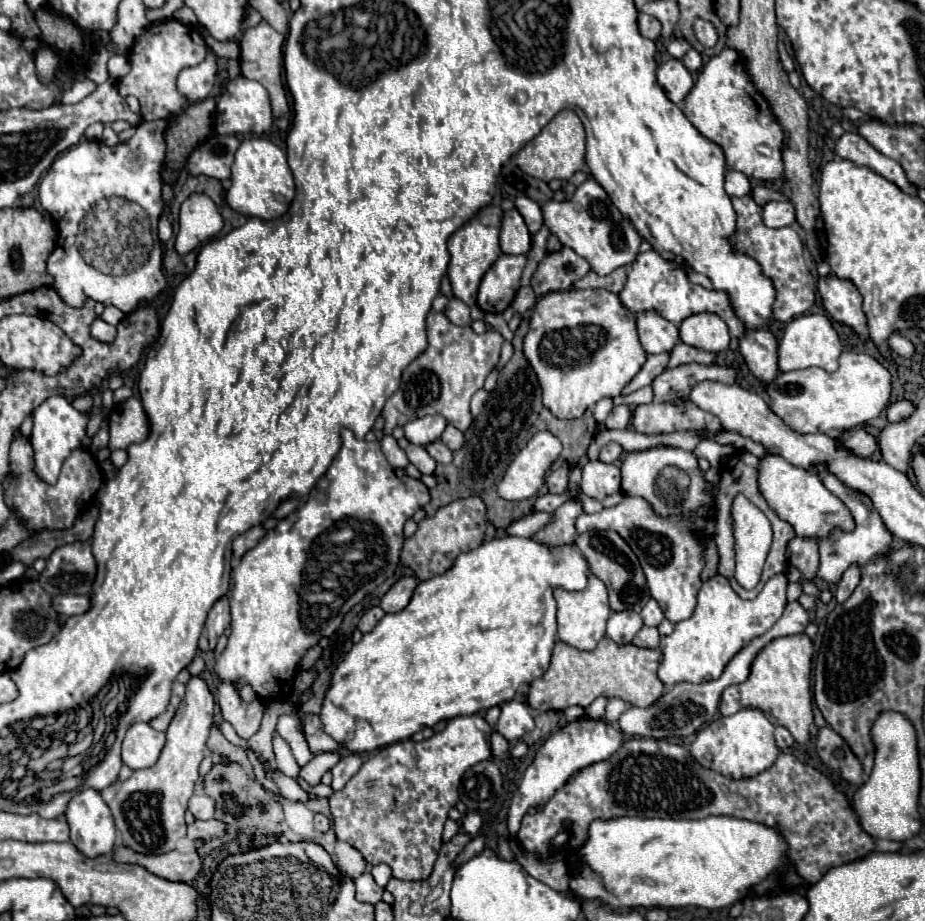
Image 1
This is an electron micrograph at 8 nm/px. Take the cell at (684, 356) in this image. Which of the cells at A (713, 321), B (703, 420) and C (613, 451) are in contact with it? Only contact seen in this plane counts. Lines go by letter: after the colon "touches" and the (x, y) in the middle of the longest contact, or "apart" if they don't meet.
A: touches (697, 347)
B: touches (690, 363)
C: apart

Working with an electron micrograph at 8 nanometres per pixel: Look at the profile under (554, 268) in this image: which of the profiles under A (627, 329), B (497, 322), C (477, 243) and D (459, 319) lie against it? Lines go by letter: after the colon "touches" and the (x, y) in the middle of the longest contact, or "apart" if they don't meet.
A: touches (555, 291)
B: apart
C: apart
D: apart

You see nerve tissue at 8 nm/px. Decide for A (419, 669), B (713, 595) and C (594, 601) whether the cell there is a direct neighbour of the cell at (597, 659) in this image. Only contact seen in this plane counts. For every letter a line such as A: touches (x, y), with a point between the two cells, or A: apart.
A: touches (548, 665)
B: touches (658, 667)
C: touches (581, 649)

